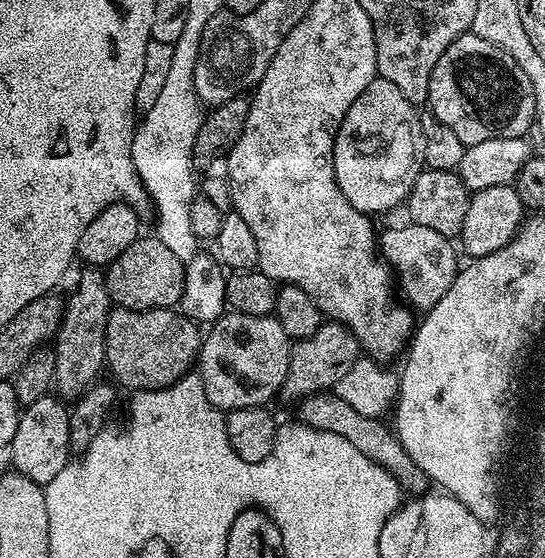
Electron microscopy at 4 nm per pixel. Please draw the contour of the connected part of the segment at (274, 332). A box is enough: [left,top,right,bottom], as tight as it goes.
[199,312,291,411]

